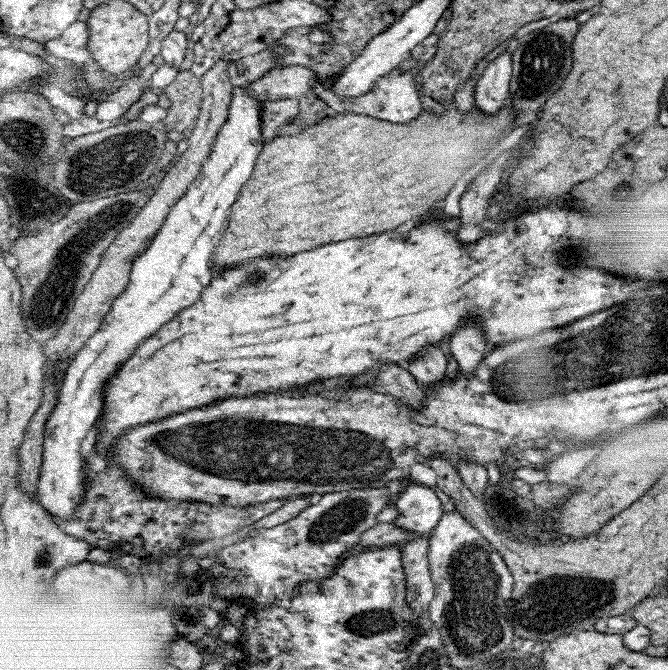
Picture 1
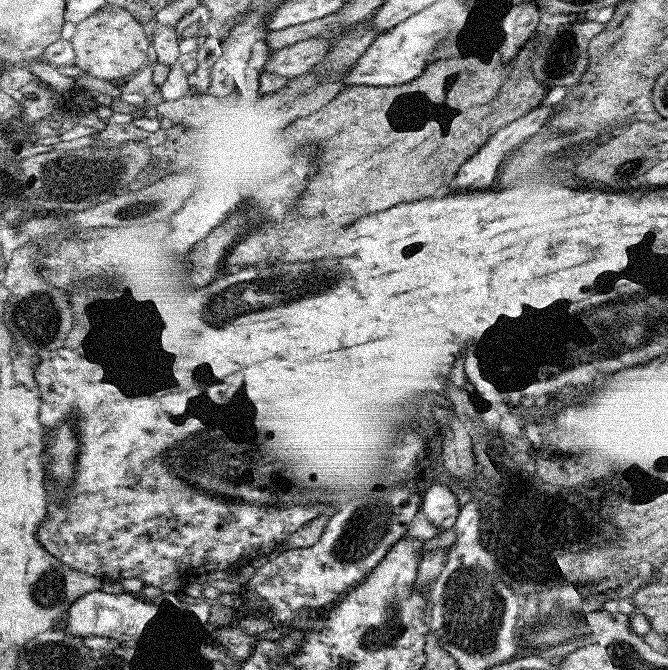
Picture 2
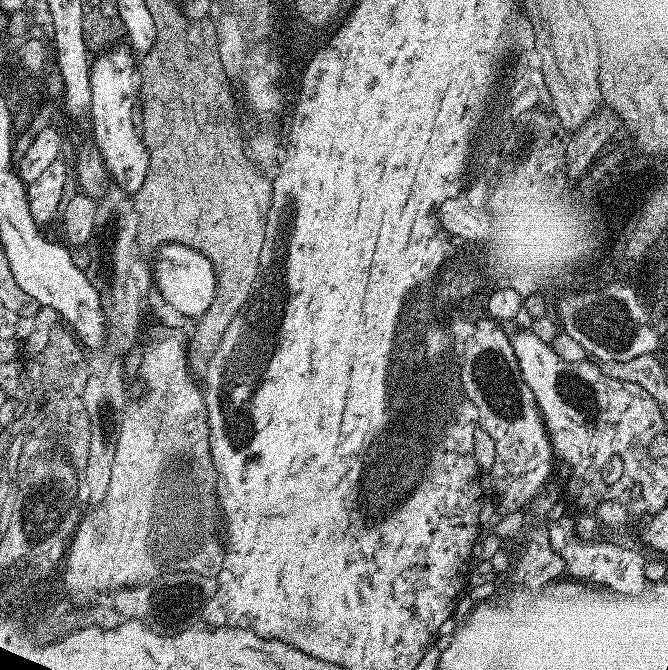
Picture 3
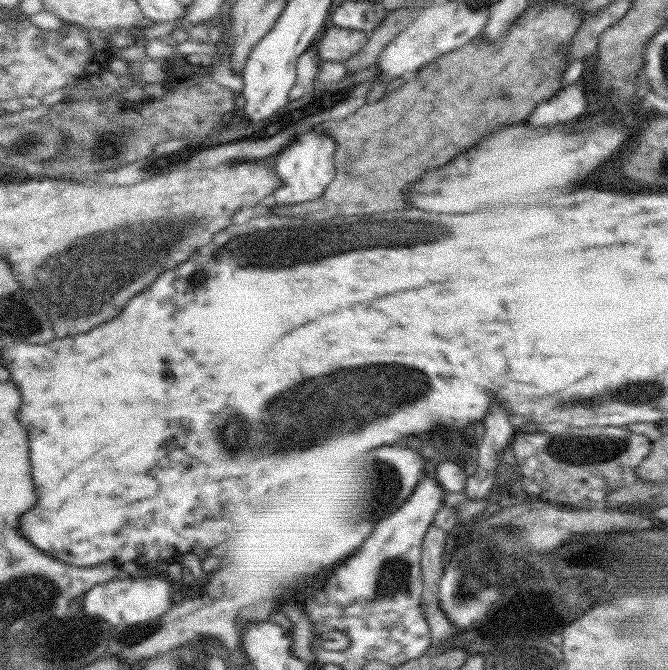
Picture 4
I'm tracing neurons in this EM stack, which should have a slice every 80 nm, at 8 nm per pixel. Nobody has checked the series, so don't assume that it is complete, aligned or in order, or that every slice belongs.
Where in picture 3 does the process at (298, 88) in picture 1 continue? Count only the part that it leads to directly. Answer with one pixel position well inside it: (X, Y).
(79, 215)

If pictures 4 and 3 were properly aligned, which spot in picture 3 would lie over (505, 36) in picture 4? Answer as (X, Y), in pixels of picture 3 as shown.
(148, 21)

